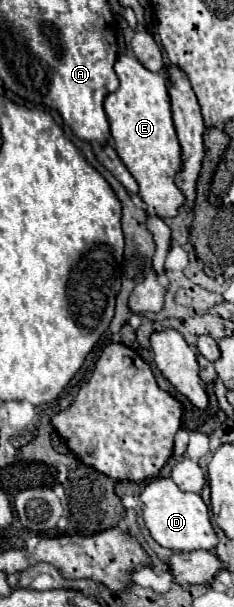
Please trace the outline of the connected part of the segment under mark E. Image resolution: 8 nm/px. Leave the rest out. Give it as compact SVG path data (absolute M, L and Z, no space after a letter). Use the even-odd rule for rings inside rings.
M120 55L114 71L120 79L120 87L104 99L104 109L110 121L116 153L136 179L140 197L148 205L148 215L162 219L176 217L178 209L184 205L184 193L176 185L176 175L182 169L182 147L172 125L166 79L162 73L148 71L130 55Z

